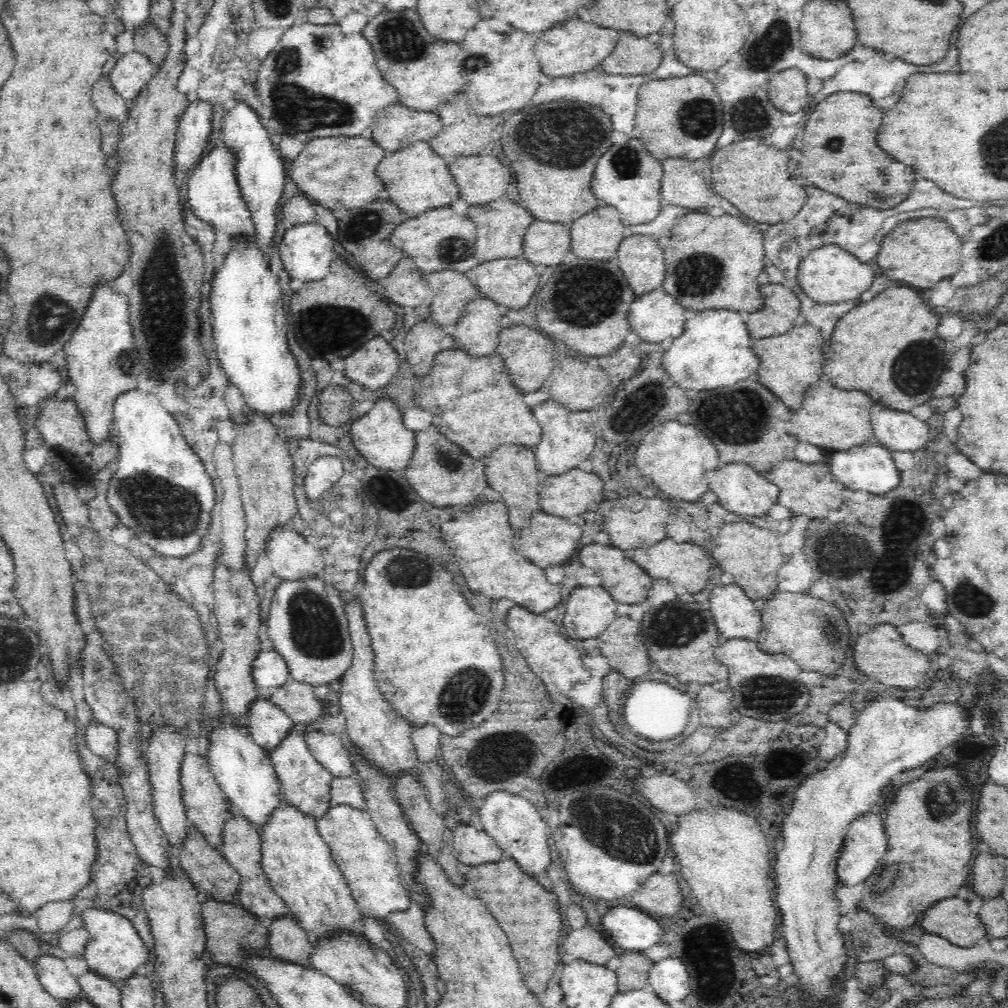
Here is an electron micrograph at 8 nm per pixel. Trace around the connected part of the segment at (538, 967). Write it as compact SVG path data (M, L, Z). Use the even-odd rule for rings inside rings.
M500 860L469 867L465 870L465 874L467 880L474 884L476 896L486 902L490 912L500 922L502 930L508 934L514 956L520 962L520 970L528 988L534 994L540 994L546 990L548 981L561 962L562 952L558 954L558 938L562 922L556 910L558 908L556 896L548 894L544 888L540 888L538 882L522 874L522 870L518 868L514 860Z

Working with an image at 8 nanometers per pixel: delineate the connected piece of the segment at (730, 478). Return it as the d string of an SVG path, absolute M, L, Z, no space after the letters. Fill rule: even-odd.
M740 462L722 464L705 476L710 482L710 490L718 494L719 503L729 512L736 512L740 516L766 517L770 508L778 503L780 487L768 481L750 465Z

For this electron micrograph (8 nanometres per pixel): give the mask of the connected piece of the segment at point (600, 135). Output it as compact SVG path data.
M546 102L516 111L504 124L504 152L516 173L519 201L538 221L572 224L604 202L592 190L598 160L612 146L610 115L586 102Z

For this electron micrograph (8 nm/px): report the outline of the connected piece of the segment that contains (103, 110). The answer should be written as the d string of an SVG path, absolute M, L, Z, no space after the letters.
M110 74L102 76L96 82L96 86L92 88L92 98L94 98L94 104L98 106L100 120L114 119L127 110L125 98L115 90Z

